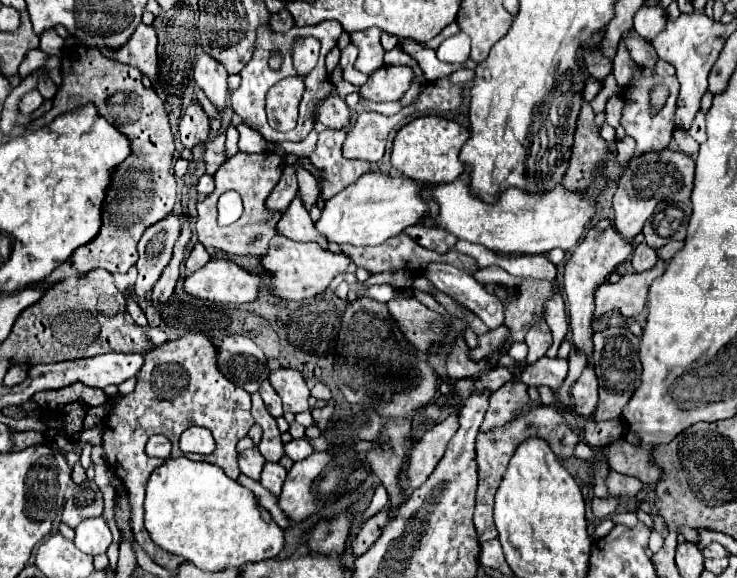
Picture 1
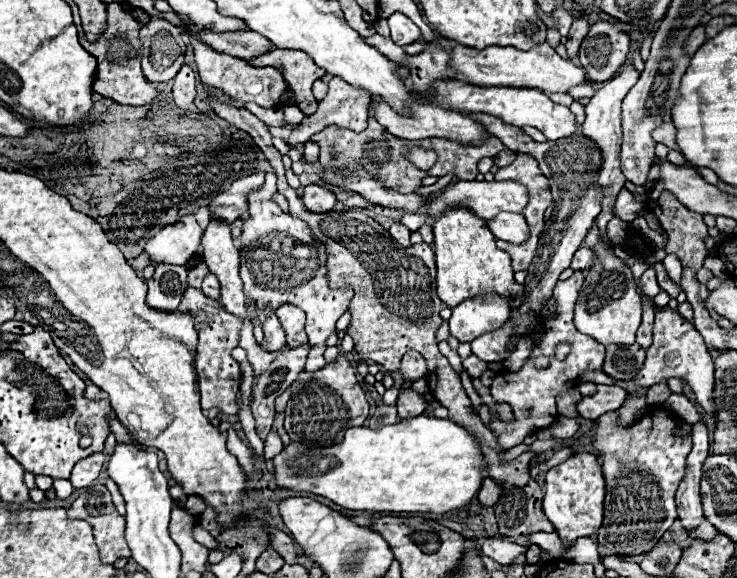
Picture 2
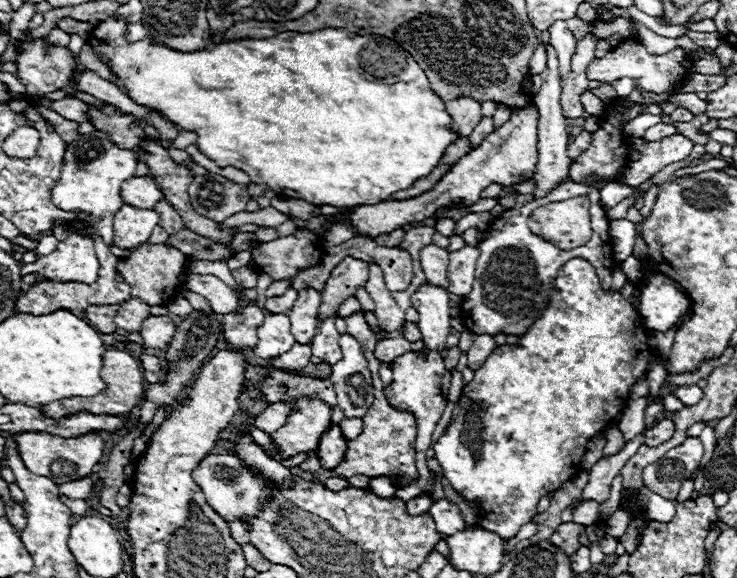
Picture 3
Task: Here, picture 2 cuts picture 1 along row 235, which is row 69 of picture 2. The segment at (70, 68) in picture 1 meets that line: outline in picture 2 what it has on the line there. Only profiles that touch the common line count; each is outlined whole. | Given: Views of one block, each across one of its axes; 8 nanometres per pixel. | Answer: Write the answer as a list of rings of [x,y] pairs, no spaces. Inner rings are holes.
[[[118,2],[108,4],[108,24],[104,34],[96,40],[90,42],[86,40],[84,32],[80,34],[80,42],[82,46],[86,46],[86,50],[90,50],[90,54],[94,54],[94,58],[98,60],[98,74],[96,74],[96,82],[94,82],[94,92],[98,92],[104,98],[112,98],[118,104],[124,106],[150,106],[156,96],[156,84],[148,82],[142,74],[140,68],[140,58],[138,52],[142,48],[142,40],[140,40],[140,22],[136,22],[126,10],[122,10],[122,6]]]

